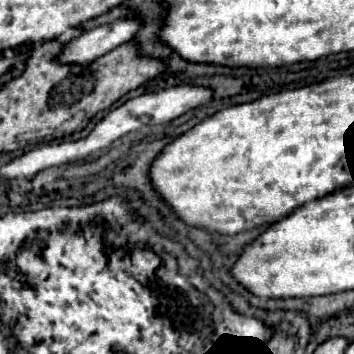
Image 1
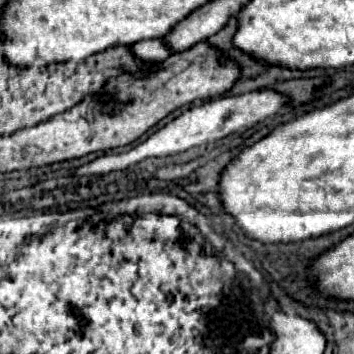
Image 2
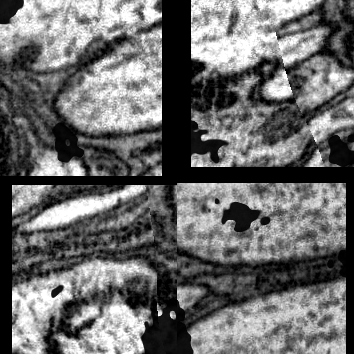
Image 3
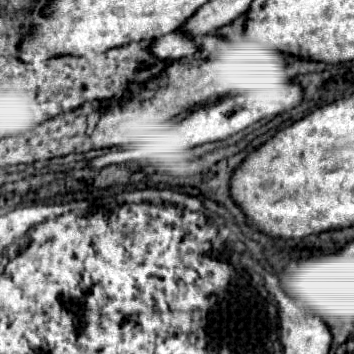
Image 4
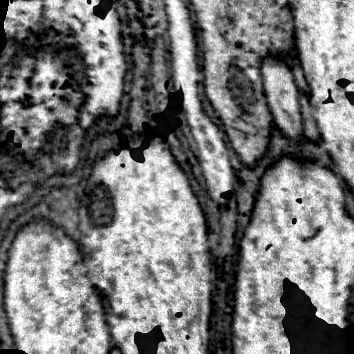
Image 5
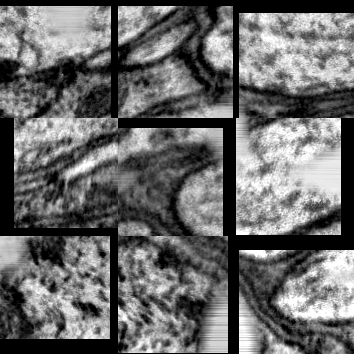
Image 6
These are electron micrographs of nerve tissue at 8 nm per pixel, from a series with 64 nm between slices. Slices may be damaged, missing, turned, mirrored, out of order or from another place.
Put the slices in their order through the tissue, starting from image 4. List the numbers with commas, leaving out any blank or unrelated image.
4, 2, 6, 1, 3, 5

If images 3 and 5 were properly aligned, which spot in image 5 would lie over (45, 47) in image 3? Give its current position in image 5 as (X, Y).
(107, 229)

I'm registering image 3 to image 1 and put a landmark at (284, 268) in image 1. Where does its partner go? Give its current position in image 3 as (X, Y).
(116, 99)

